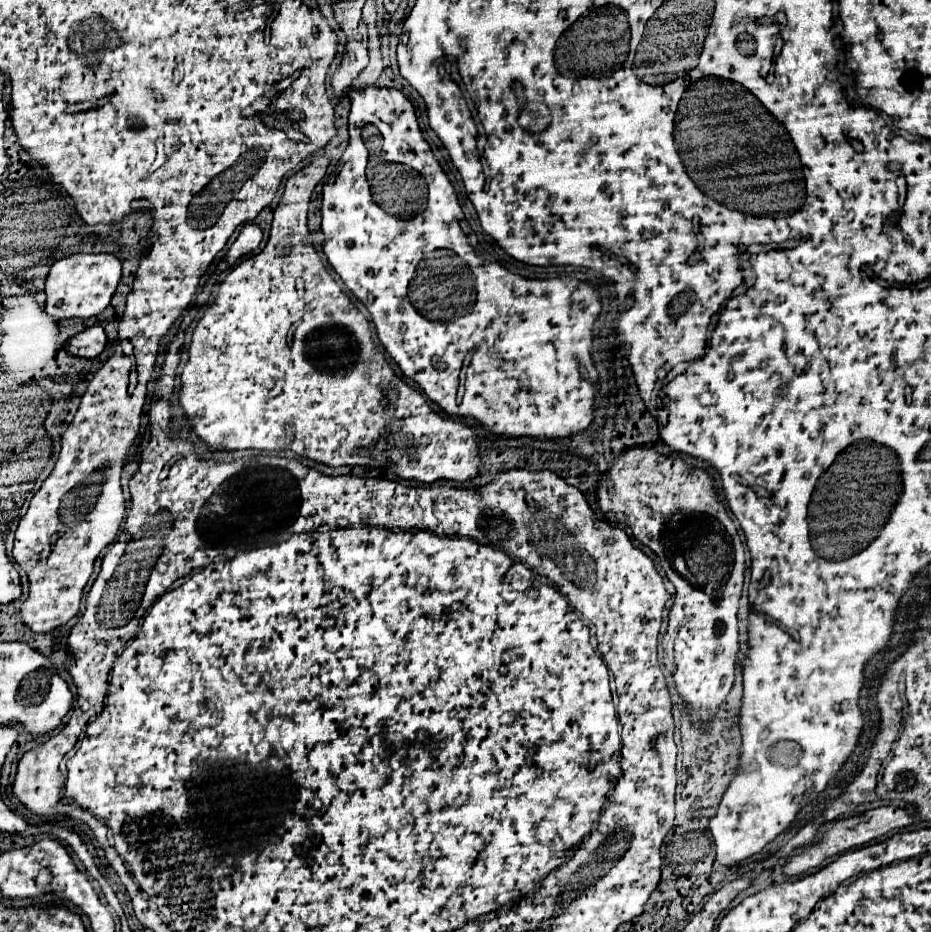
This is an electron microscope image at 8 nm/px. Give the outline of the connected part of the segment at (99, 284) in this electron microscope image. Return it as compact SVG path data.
M90 253L90 255L70 255L58 259L46 279L46 313L52 317L78 317L88 319L102 313L122 277L122 263L112 253Z

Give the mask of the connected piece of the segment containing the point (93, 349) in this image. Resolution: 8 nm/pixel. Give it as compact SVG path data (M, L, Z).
M92 325L86 327L82 333L74 335L68 343L66 343L66 351L78 357L86 357L86 359L94 359L98 357L104 347L106 347L106 333L100 325Z

